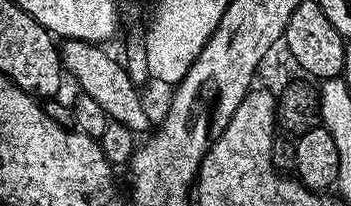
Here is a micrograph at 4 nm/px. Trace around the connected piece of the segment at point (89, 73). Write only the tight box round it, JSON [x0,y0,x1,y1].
[59,39,150,134]

